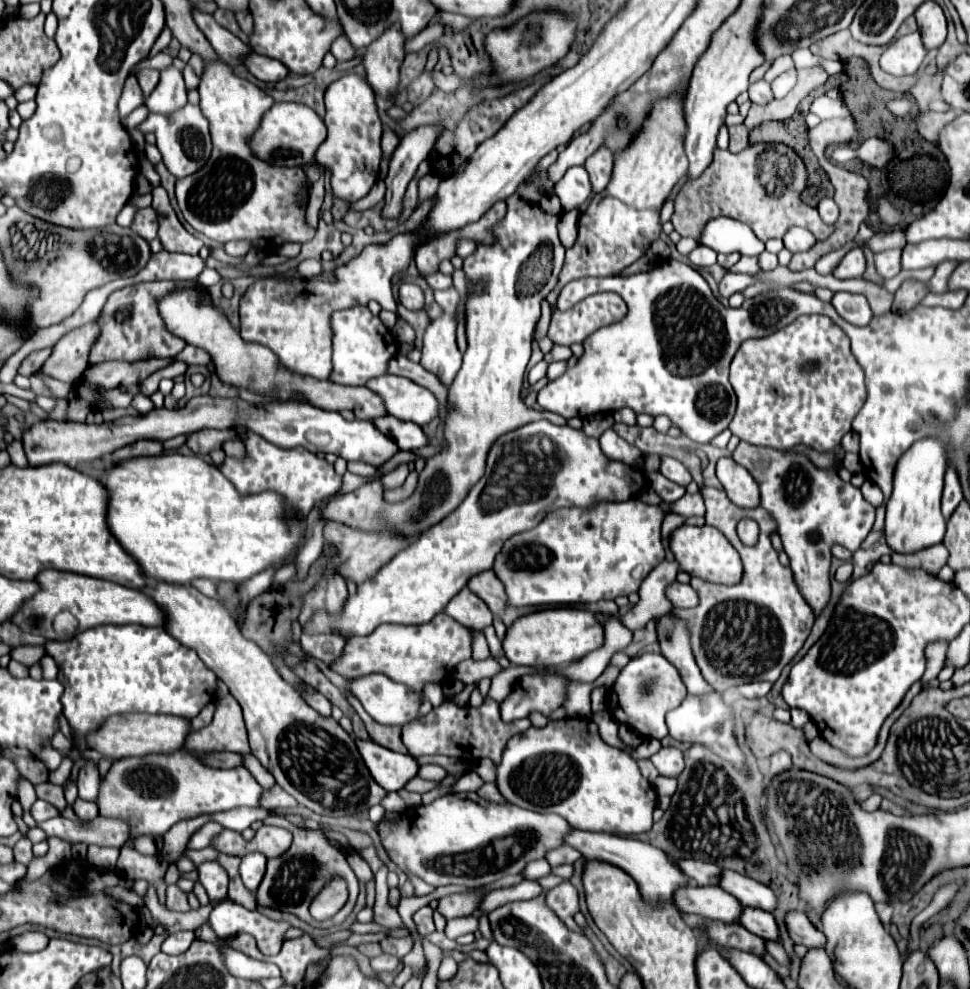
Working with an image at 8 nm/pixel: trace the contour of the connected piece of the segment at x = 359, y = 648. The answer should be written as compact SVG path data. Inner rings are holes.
M441 613L435 615L433 621L425 623L425 625L381 625L377 627L377 631L373 631L371 635L365 637L353 637L347 641L343 653L329 665L331 671L339 673L345 679L359 679L371 673L383 673L389 679L403 683L409 687L409 693L419 695L421 701L425 701L425 685L427 683L443 683L447 679L447 675L461 663L471 659L473 653L473 631L467 627L461 627L461 623L457 623L455 619L449 619L449 615Z

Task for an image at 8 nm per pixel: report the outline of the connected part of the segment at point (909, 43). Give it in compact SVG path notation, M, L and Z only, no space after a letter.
M911 33L887 45L881 55L881 69L891 75L913 75L919 71L925 55L927 49L923 47L921 35Z

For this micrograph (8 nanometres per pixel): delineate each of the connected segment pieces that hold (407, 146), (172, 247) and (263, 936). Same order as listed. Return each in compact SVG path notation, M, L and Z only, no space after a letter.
M423 125L411 133L407 133L397 149L393 151L391 163L389 163L389 175L385 179L387 195L385 195L385 207L381 211L383 219L399 219L403 211L403 195L413 179L417 167L421 161L427 159L439 129L435 125Z
M163 187L153 189L153 205L159 217L159 239L163 243L163 249L167 251L177 251L177 253L189 253L189 255L197 255L199 249L203 247L203 241L197 239L195 235L191 235L177 219L167 191Z
M231 899L215 903L209 915L209 927L219 939L231 939L241 933L249 933L257 939L257 947L263 955L277 955L283 943L287 923L277 923L259 911L249 911Z

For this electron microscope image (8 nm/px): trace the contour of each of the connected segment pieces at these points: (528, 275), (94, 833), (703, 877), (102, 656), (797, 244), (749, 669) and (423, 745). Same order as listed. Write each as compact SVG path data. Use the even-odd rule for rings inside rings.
M557 151L545 155L537 163L535 175L525 179L507 199L505 217L491 229L491 243L477 243L475 253L463 261L465 277L471 283L465 303L467 351L463 355L463 367L449 391L453 407L449 409L445 425L447 447L427 461L419 475L417 495L405 503L385 503L381 481L373 481L351 493L331 497L321 507L321 513L327 517L367 531L389 523L403 535L419 537L423 531L447 517L483 477L487 453L497 437L537 419L549 419L559 425L567 423L561 415L529 409L519 397L525 367L531 357L533 331L541 317L541 303L555 289L565 261L565 247L557 233L563 207L551 193L553 181L547 179L547 169L555 159ZM477 283L483 283L481 293L475 289Z
M63 815L47 819L39 823L39 827L47 835L61 837L69 843L87 843L99 847L123 847L127 839L131 839L131 827L125 819L111 819L111 817L97 817L87 823L69 821Z
M683 859L677 861L677 865L681 867L681 871L691 877L695 881L695 885L699 887L713 887L719 885L721 873L723 869L713 865L713 863L703 863L703 861L695 861L695 859Z
M101 625L69 641L47 641L45 649L59 665L59 679L65 685L63 715L73 729L73 747L81 753L89 751L87 735L111 715L167 713L193 719L215 693L215 673L163 627Z
M791 227L785 237L783 237L783 243L785 243L785 249L789 249L791 253L799 253L799 251L807 251L815 245L815 237L807 231L807 229L801 229L801 227Z
M701 487L705 499L705 521L707 525L717 527L740 554L744 573L737 585L715 585L699 577L691 577L691 587L699 593L699 605L691 609L672 611L689 621L691 629L691 647L695 661L705 677L705 681L717 689L725 691L735 685L753 683L753 681L771 681L775 683L783 667L793 659L793 655L803 647L815 613L805 603L793 571L783 567L777 559L777 551L771 545L771 531L775 531L775 521L761 507L741 509L729 501L723 489ZM743 517L751 517L759 523L759 541L753 546L745 546L737 537L737 523Z
M485 697L483 705L479 709L473 707L457 707L451 701L445 701L441 707L431 709L429 715L415 719L407 725L403 725L403 743L413 757L421 755L449 755L463 761L473 761L481 757L489 757L493 763L501 761L501 753L507 745L507 741L513 735L519 735L521 731L527 731L531 727L528 718L503 723L499 717L499 703L491 697Z

